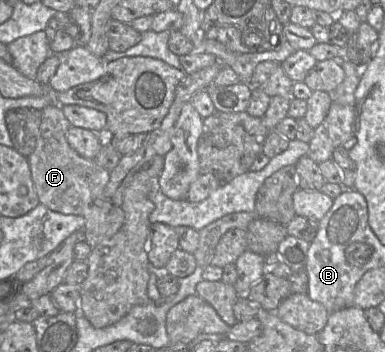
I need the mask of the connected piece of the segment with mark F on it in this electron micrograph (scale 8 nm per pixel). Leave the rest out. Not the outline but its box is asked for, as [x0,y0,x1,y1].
[27,103,124,248]

